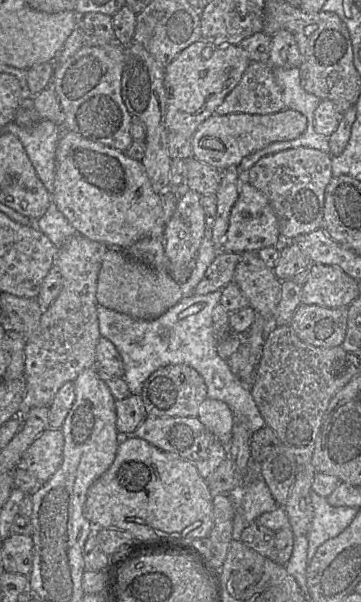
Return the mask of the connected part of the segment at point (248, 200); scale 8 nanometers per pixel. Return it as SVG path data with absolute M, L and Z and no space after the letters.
M243 181L238 201L232 209L222 252L239 254L258 252L268 247L279 247L282 243L279 222L267 197L248 182Z

